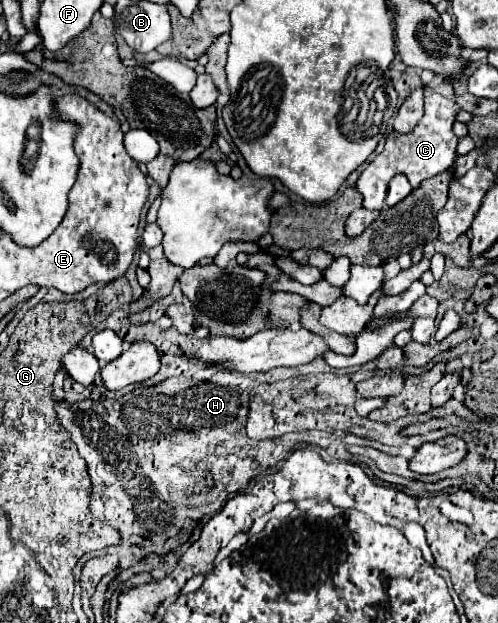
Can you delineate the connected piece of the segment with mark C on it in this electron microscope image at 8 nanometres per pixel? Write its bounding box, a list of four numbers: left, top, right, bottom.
[357,93,460,210]

